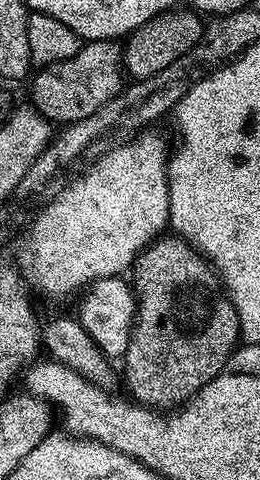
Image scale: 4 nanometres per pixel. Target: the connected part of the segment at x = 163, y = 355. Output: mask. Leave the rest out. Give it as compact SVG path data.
M177 235L159 236L142 250L132 266L132 288L138 298L138 313L126 348L126 385L137 404L155 411L174 411L189 397L197 398L239 348L238 312L214 268L193 245Z

